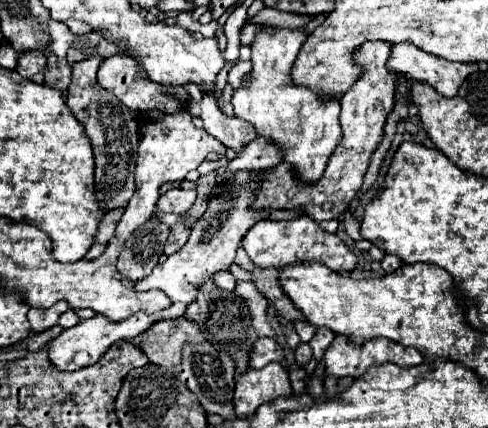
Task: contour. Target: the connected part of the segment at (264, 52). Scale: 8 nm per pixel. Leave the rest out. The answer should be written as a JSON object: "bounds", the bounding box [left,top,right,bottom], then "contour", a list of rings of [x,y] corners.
{"bounds":[231,25,343,183],"contour":[[[263,25],[251,43],[253,69],[249,81],[235,89],[231,103],[237,117],[251,123],[261,137],[273,139],[285,151],[285,161],[293,165],[297,179],[315,183],[323,175],[343,133],[339,125],[339,101],[335,97],[323,99],[311,89],[301,89],[291,79],[291,67],[307,37],[303,29]]]}

